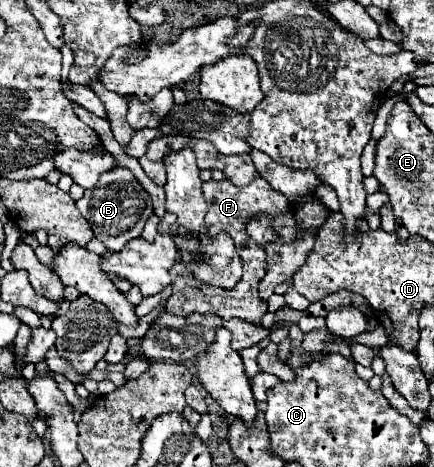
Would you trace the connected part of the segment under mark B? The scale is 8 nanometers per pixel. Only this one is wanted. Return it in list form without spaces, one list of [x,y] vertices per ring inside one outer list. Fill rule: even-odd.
[[[114,167],[100,175],[96,187],[88,189],[82,199],[76,201],[82,217],[90,223],[94,237],[106,245],[110,251],[120,251],[128,241],[142,235],[144,223],[152,215],[152,199],[140,185],[140,181],[126,167]]]

